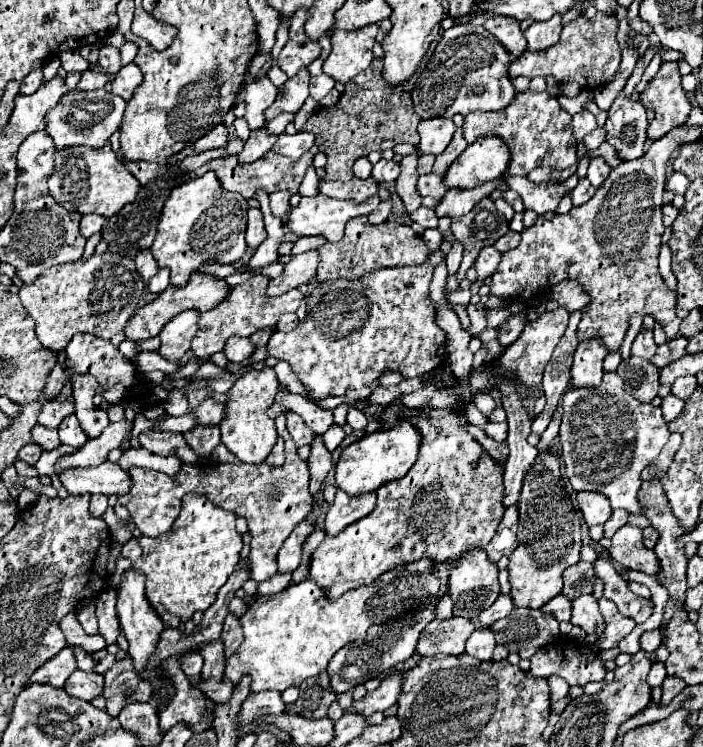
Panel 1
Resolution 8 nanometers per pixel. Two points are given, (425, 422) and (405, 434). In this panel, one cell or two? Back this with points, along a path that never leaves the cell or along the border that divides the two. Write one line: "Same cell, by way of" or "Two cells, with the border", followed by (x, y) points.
Two cells, with the border (406, 474), (416, 463), (418, 457), (421, 440), (419, 430), (406, 421), (400, 422), (395, 428), (389, 430), (379, 429)

